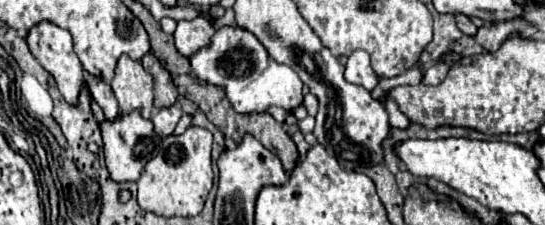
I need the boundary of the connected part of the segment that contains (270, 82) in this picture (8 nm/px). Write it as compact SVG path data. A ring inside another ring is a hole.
M224 26L216 30L208 48L198 50L190 58L194 74L214 86L224 86L226 96L236 112L264 112L268 106L282 106L286 112L298 108L304 102L300 76L284 64L278 64L258 38L242 28Z

